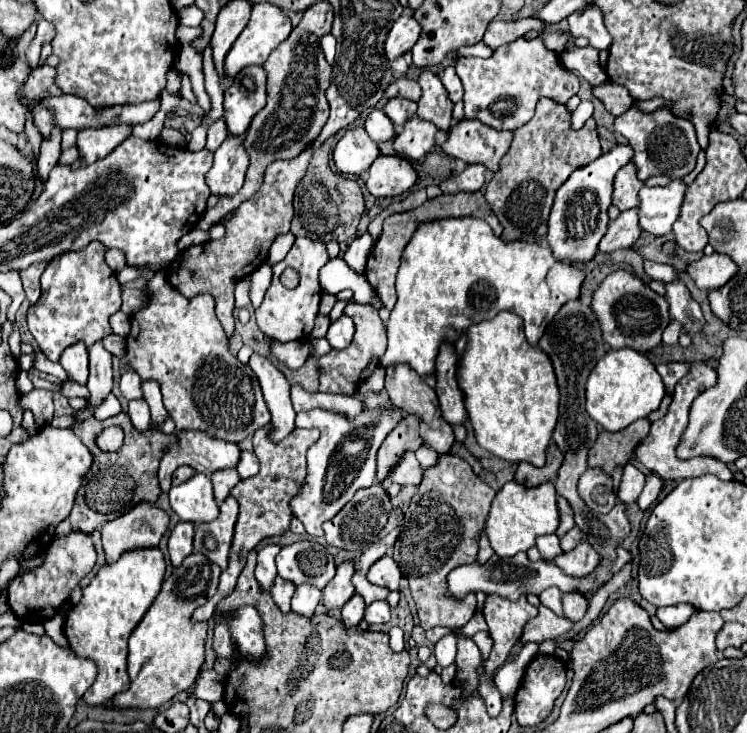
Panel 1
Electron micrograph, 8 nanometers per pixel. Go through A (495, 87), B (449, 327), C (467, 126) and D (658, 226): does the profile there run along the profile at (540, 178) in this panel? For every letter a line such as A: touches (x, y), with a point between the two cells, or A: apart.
A: touches (535, 110)
B: touches (516, 240)
C: touches (505, 152)
D: apart

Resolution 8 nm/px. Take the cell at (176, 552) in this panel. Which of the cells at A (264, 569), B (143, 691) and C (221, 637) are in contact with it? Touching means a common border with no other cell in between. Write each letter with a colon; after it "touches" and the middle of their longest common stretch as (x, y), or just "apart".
A: apart
B: touches (184, 559)
C: apart

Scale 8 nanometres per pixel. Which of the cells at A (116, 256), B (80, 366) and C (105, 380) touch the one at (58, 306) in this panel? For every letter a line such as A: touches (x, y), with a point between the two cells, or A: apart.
A: touches (108, 264)
B: touches (69, 346)
C: touches (94, 342)

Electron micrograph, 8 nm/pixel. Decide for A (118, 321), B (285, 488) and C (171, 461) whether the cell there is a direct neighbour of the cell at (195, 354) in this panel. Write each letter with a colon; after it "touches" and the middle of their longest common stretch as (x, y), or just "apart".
A: touches (129, 326)
B: touches (261, 426)
C: touches (200, 430)

